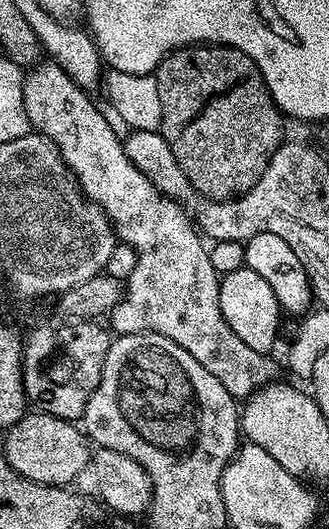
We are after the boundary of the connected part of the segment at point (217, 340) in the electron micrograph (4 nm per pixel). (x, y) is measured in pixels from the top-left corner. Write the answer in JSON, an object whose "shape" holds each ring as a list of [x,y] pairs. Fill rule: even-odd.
{"shape":[[[40,61],[25,74],[22,97],[26,105],[26,117],[33,132],[46,136],[60,150],[64,164],[72,172],[80,190],[90,202],[98,204],[112,222],[117,240],[121,244],[129,243],[136,250],[136,264],[126,278],[124,298],[110,313],[111,330],[116,335],[133,335],[149,331],[165,335],[174,345],[186,349],[202,369],[214,373],[218,381],[222,381],[226,393],[230,393],[237,401],[244,401],[255,394],[257,388],[271,384],[277,378],[276,363],[263,351],[250,349],[234,329],[222,317],[220,308],[221,276],[212,264],[209,248],[204,243],[201,232],[184,216],[179,202],[163,195],[153,183],[142,174],[130,161],[121,136],[116,136],[112,128],[113,120],[103,115],[96,108],[85,88],[79,87],[57,63]]]}

